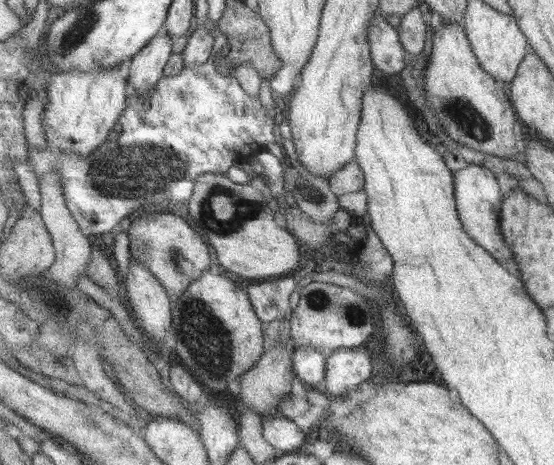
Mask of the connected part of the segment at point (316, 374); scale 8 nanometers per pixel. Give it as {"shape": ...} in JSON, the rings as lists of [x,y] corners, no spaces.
{"shape":[[[298,348],[292,354],[296,378],[300,378],[306,388],[320,388],[326,380],[326,360],[316,348]]]}

